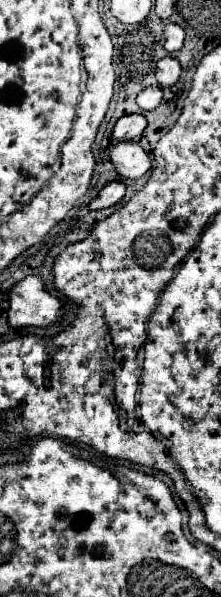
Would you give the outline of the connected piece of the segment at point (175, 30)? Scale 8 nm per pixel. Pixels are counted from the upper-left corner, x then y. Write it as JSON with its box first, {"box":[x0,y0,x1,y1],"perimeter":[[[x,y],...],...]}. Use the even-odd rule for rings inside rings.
{"box":[161,24,185,54],"perimeter":[[[167,24],[163,30],[163,36],[161,36],[161,46],[171,54],[183,46],[183,38],[185,38],[185,32],[181,26]]]}

